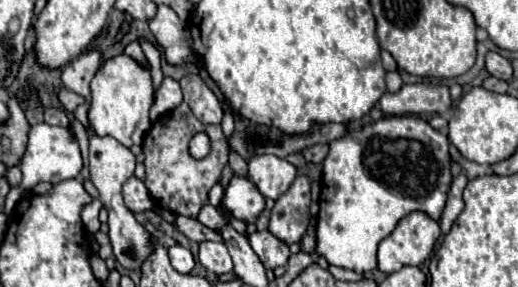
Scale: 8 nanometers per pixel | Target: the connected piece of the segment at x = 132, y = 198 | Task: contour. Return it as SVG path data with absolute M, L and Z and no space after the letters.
M131 176L125 184L123 184L123 200L127 204L127 208L131 212L141 212L141 210L149 210L153 206L153 200L149 196L149 190L145 188L143 180Z

